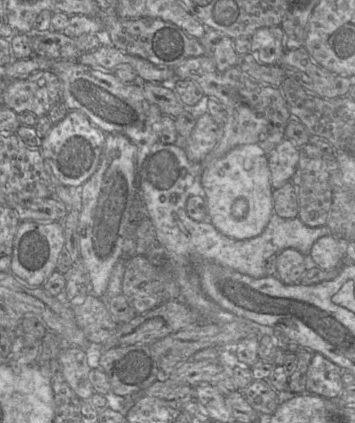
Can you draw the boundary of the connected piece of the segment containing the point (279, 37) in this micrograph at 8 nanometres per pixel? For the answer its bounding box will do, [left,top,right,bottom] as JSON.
[250,26,285,65]

